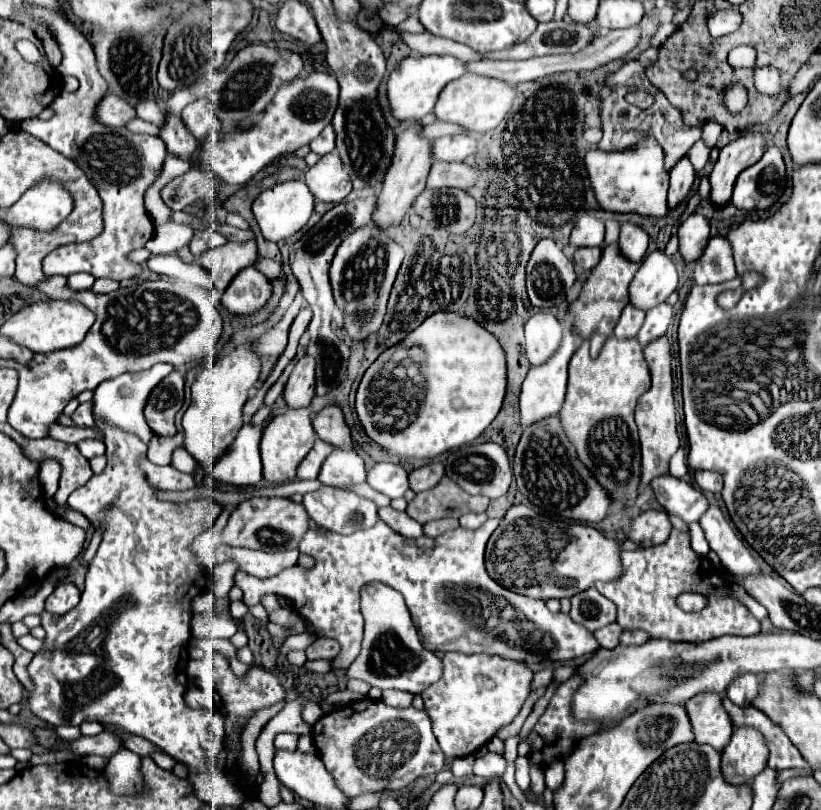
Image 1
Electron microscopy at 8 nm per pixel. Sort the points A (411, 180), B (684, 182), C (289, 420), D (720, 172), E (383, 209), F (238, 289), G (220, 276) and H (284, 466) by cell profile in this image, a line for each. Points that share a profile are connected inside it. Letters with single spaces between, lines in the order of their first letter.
A E
B
C H
D
F
G

